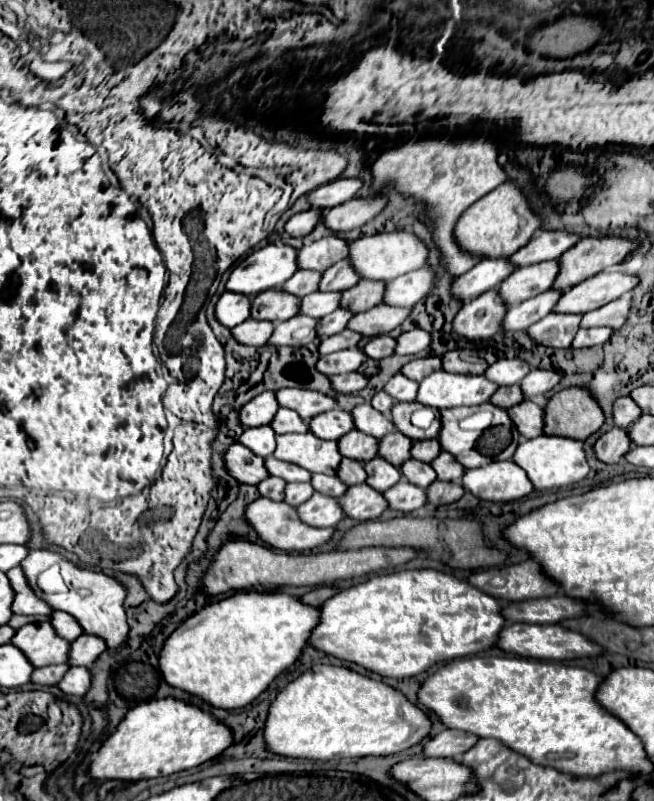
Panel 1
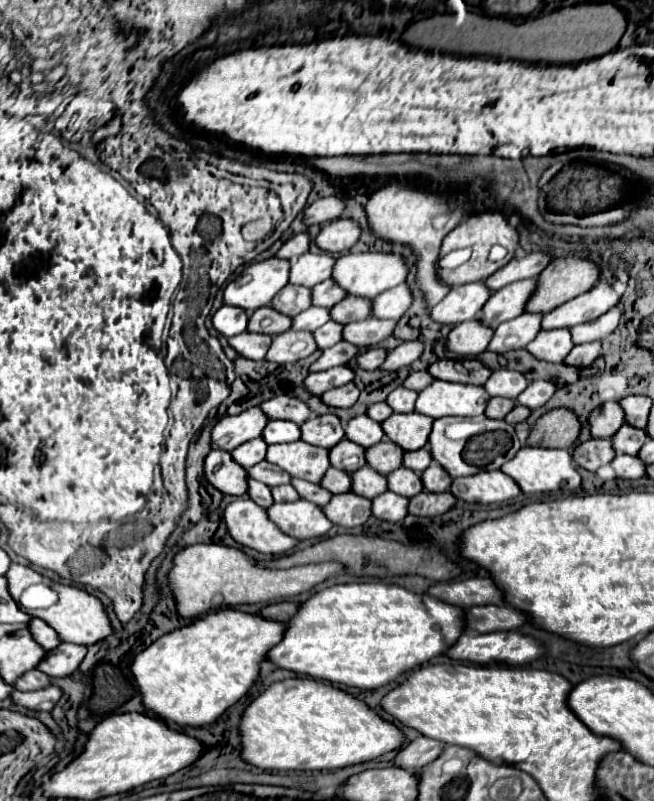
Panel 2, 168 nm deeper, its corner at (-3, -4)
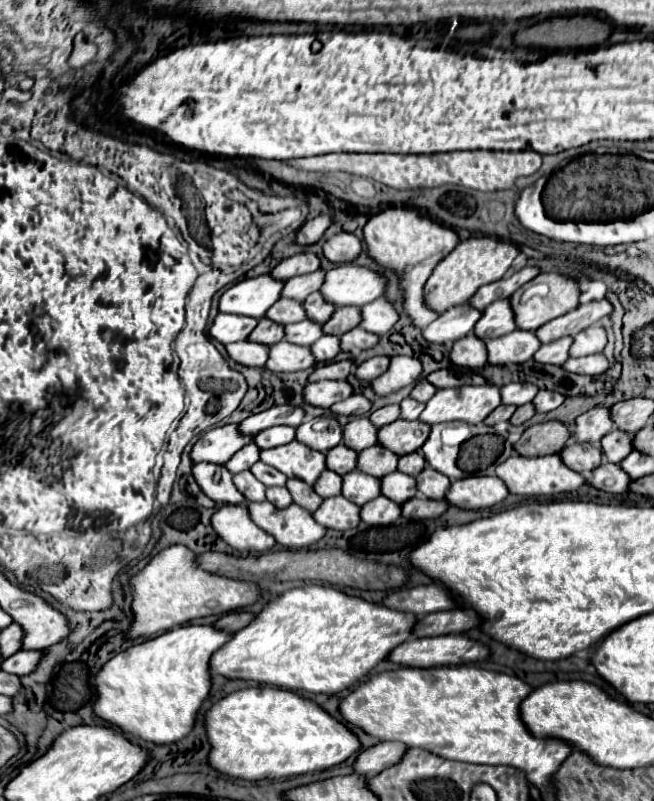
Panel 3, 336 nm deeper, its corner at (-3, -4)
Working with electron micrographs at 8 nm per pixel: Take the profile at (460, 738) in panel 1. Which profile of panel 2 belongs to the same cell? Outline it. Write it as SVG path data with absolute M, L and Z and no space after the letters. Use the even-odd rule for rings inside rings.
M418 737L400 749L400 753L394 759L394 765L416 771L432 763L432 759L438 759L444 749L446 749L446 743L440 743L428 737Z

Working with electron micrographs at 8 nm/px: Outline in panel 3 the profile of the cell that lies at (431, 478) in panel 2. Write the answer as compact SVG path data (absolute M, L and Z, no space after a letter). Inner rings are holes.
M424 467L424 471L416 477L418 483L418 491L428 497L428 499L444 499L448 487L450 487L450 479L444 477L442 473L434 471L432 467Z

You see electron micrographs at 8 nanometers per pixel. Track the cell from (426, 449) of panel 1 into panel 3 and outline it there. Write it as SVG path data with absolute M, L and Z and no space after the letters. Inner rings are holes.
M416 451L416 453L410 453L410 455L404 455L400 457L398 461L398 471L410 475L410 477L416 477L426 465L426 459L422 455L422 451Z

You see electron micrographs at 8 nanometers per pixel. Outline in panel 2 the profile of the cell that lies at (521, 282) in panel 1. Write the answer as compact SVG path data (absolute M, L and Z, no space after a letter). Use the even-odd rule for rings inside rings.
M524 279L510 283L498 291L494 291L488 303L482 307L482 323L496 329L500 323L518 317L524 309L532 293L536 291L536 279Z

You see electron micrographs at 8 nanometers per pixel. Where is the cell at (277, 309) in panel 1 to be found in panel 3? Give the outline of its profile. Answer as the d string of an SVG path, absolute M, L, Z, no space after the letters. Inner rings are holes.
M260 319L258 327L252 331L252 335L248 337L248 341L254 343L262 343L262 345L272 345L284 339L284 327L278 323L272 323L270 319Z

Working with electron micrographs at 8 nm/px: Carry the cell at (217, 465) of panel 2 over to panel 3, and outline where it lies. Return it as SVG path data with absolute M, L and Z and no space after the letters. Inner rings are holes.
M194 465L192 475L206 497L220 505L244 505L246 499L232 483L232 473L224 465Z

